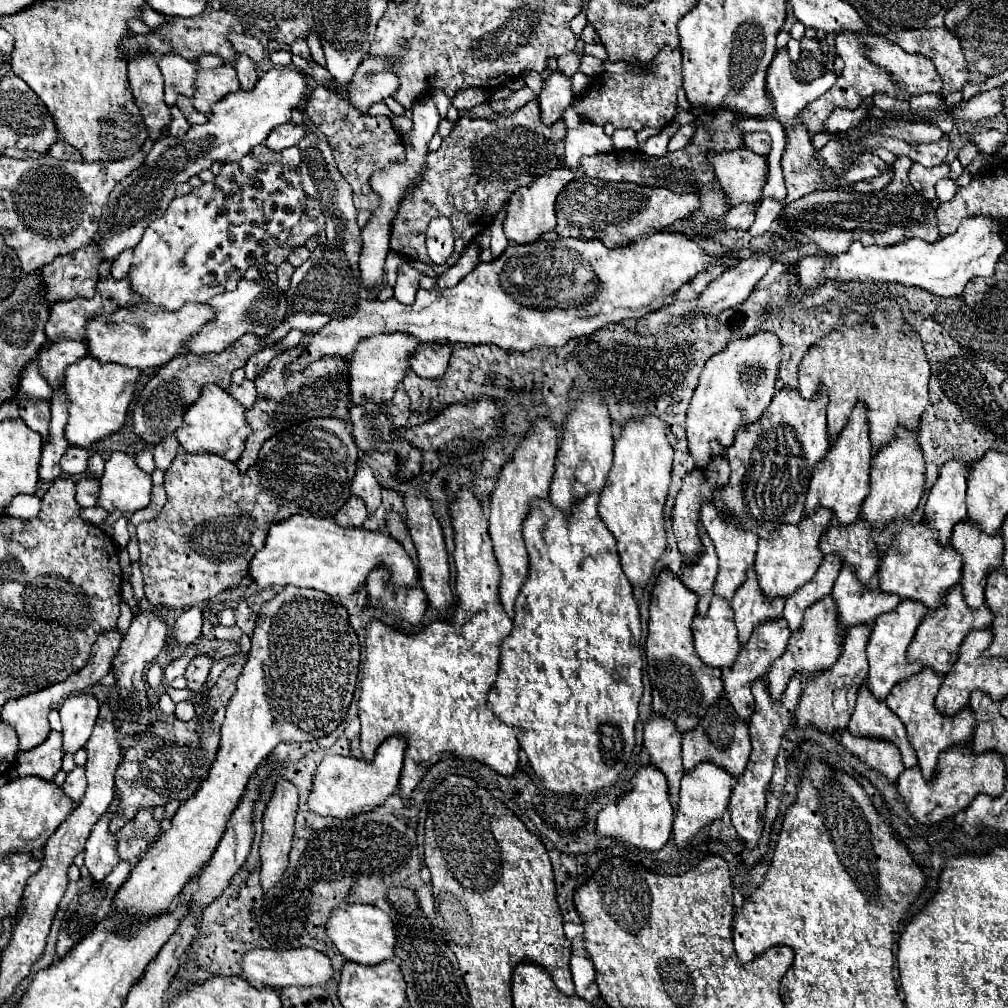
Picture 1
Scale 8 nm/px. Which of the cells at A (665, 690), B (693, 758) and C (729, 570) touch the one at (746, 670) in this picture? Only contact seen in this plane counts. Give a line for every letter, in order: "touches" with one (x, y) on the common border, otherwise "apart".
A: touches (721, 680)
B: touches (733, 707)
C: apart

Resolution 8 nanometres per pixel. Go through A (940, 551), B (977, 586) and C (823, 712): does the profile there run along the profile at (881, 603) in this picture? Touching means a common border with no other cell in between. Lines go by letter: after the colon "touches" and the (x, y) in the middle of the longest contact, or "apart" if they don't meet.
A: touches (890, 593)
B: apart
C: touches (858, 625)

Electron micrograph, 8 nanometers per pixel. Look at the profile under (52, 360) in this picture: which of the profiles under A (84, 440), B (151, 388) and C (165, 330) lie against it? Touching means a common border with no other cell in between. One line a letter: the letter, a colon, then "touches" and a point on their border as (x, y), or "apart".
A: touches (71, 365)
B: apart
C: touches (86, 346)

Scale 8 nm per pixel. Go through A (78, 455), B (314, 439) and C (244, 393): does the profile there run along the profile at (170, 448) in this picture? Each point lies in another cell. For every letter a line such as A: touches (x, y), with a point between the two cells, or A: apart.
A: apart
B: touches (171, 463)
C: apart

